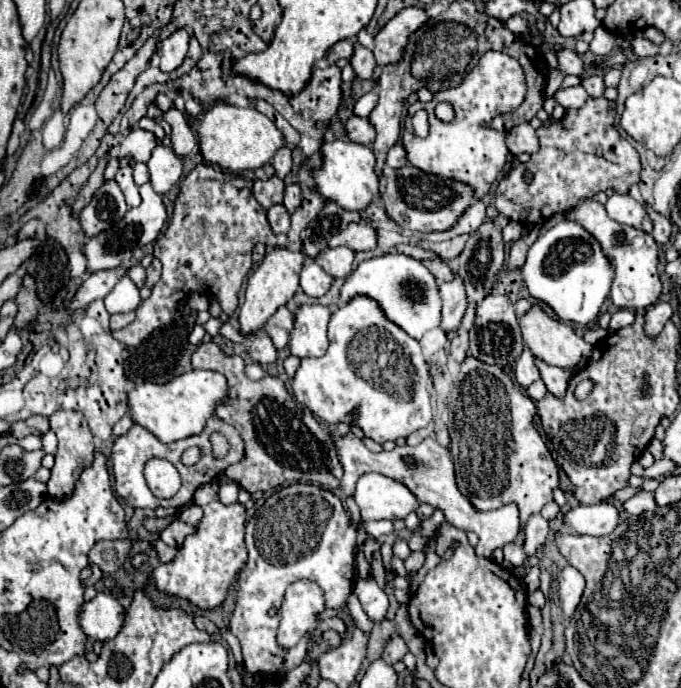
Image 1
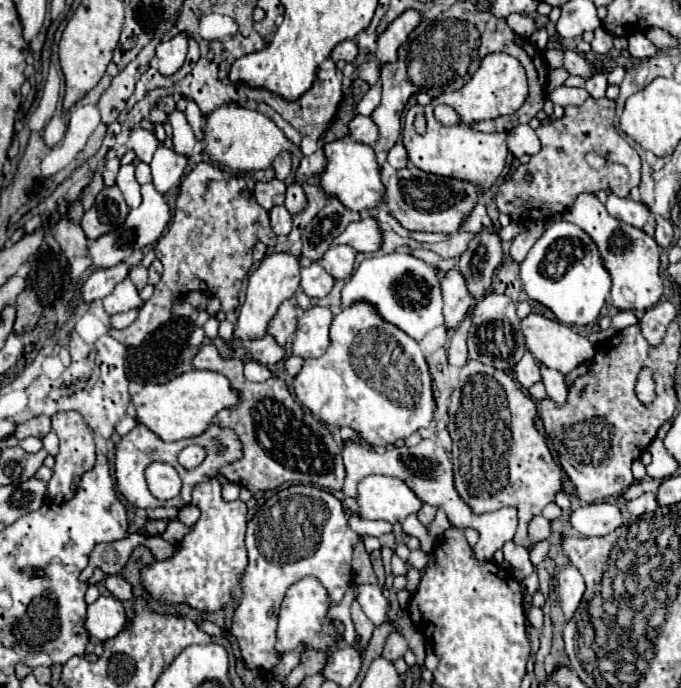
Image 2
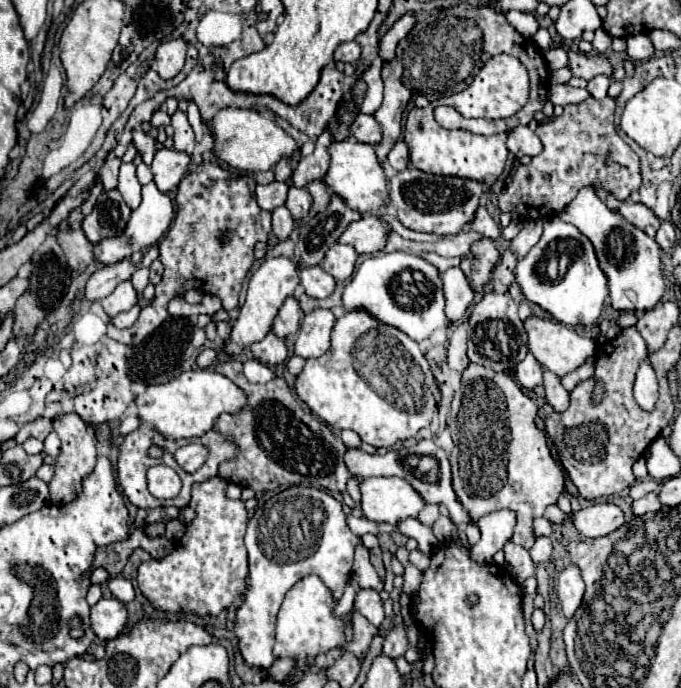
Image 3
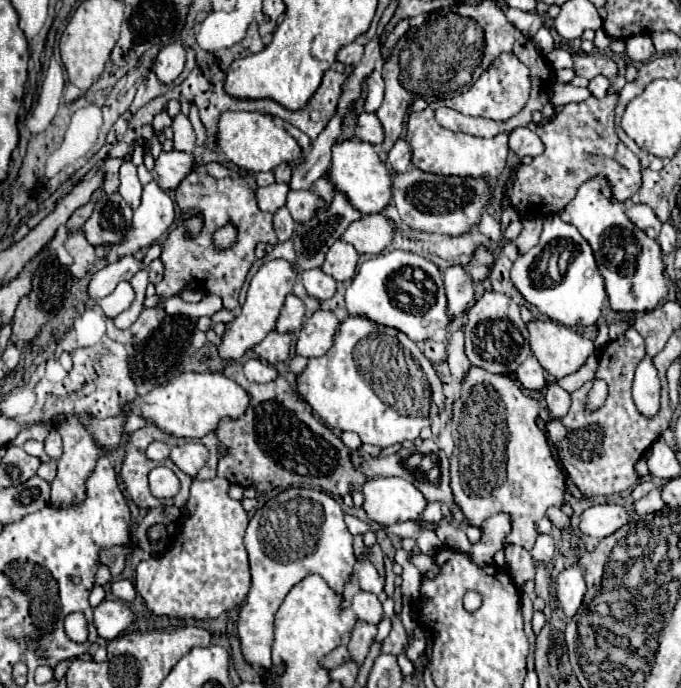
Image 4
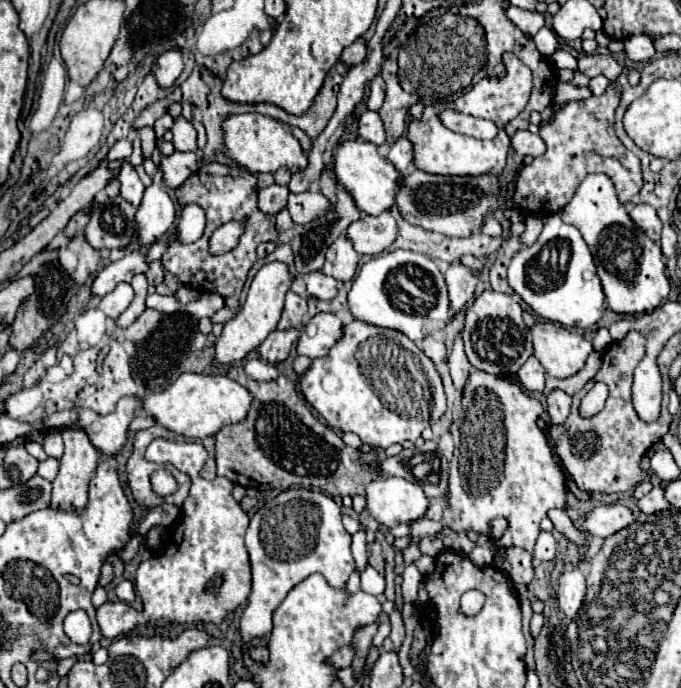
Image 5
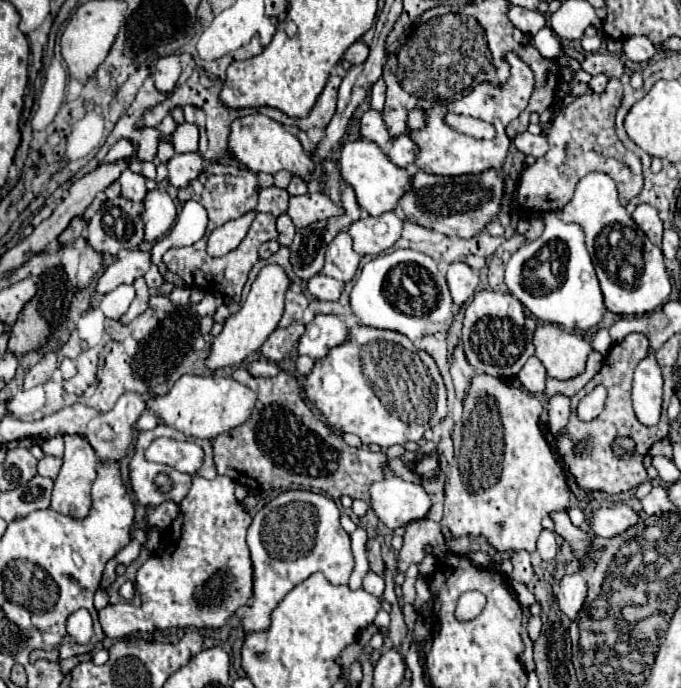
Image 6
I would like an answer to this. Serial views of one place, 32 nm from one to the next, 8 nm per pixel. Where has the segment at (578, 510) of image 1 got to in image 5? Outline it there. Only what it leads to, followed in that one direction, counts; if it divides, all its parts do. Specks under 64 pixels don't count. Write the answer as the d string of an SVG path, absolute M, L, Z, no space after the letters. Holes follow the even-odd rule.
M608 504L608 506L596 506L586 512L582 518L582 530L590 536L608 538L632 522L634 514L626 506Z

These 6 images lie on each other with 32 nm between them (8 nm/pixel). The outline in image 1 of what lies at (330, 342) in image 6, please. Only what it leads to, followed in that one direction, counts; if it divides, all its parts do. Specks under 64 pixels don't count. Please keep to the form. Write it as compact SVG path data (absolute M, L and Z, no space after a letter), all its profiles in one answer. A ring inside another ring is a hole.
M300 304L294 312L294 328L288 342L290 354L298 358L322 356L328 348L326 324L330 320L330 310L320 304Z

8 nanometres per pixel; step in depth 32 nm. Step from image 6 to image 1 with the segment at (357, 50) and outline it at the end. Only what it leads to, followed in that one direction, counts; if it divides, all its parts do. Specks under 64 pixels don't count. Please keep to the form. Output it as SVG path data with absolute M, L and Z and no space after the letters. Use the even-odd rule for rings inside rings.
M340 40L338 44L334 44L334 46L328 50L326 60L328 60L328 62L336 62L336 60L340 60L340 58L350 58L350 56L352 56L352 42Z

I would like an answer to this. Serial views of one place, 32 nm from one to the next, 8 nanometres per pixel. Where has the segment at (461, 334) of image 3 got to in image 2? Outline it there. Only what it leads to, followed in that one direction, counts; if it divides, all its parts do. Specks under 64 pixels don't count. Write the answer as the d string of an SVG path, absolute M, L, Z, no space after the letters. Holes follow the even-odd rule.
M468 310L466 318L462 320L462 324L454 330L452 338L450 338L450 348L448 348L448 362L462 366L468 360L468 346L466 346L466 336L468 336L468 328L472 324L472 310Z

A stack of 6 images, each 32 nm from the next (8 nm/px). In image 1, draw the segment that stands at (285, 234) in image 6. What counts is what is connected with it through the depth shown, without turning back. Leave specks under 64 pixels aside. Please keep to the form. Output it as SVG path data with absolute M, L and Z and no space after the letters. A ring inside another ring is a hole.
M274 204L266 210L268 224L274 234L286 234L290 230L290 214L282 204Z

